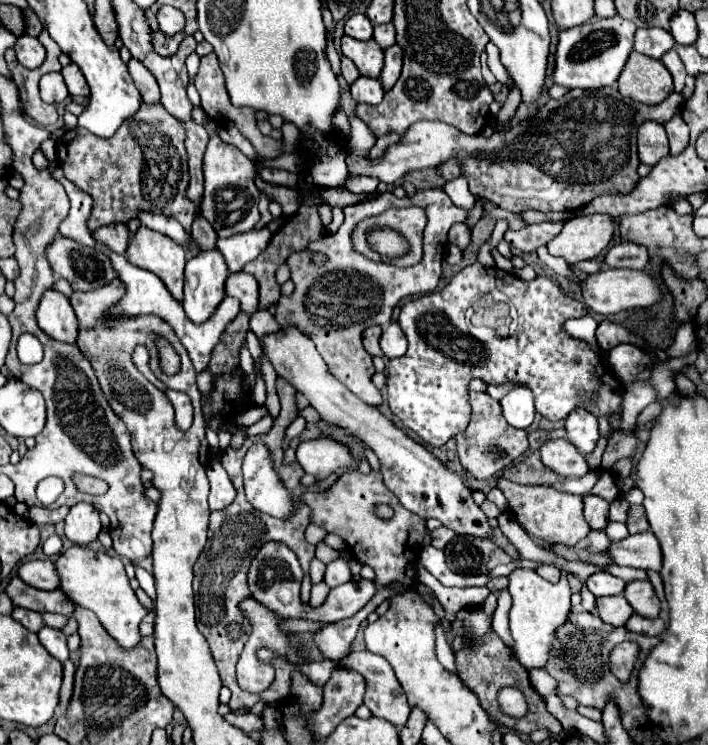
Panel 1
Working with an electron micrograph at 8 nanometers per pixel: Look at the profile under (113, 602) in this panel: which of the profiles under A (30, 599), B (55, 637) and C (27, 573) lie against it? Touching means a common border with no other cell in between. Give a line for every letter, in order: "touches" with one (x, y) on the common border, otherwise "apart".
A: touches (66, 593)
B: apart
C: touches (57, 574)

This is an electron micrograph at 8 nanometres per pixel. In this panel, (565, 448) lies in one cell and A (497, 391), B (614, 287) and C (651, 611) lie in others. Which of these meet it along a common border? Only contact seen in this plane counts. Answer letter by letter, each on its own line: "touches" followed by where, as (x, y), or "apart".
A: apart
B: apart
C: apart

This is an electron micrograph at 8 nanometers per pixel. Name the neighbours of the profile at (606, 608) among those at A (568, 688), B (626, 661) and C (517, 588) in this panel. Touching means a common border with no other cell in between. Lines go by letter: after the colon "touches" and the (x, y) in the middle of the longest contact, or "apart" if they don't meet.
A: touches (608, 623)
B: apart
C: apart

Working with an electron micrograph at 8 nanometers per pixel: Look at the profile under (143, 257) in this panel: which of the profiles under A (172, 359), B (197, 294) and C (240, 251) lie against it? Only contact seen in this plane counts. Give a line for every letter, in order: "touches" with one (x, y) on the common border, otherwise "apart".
A: apart
B: touches (183, 280)
C: apart

